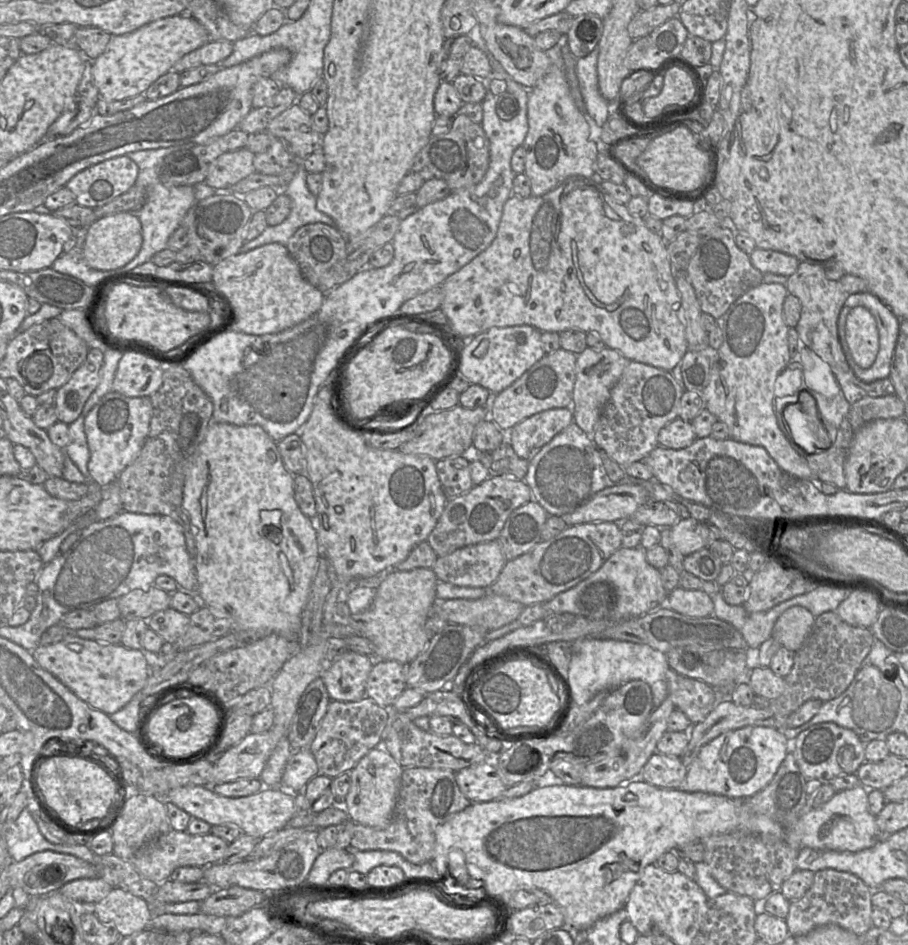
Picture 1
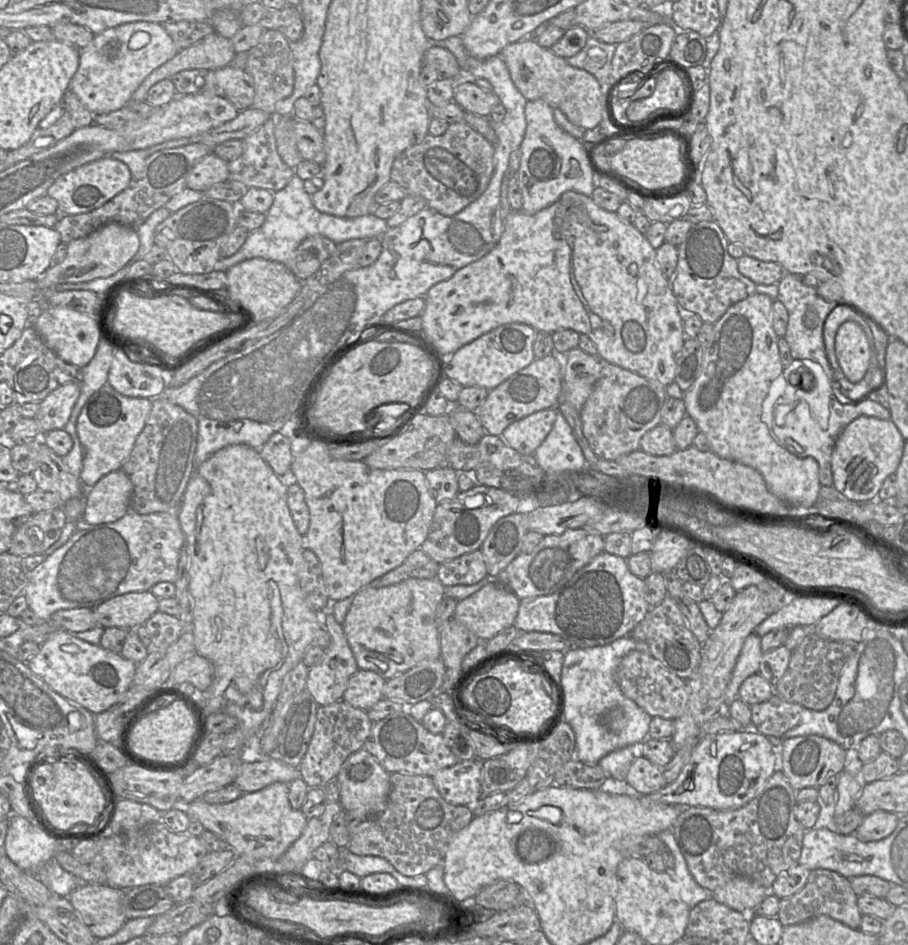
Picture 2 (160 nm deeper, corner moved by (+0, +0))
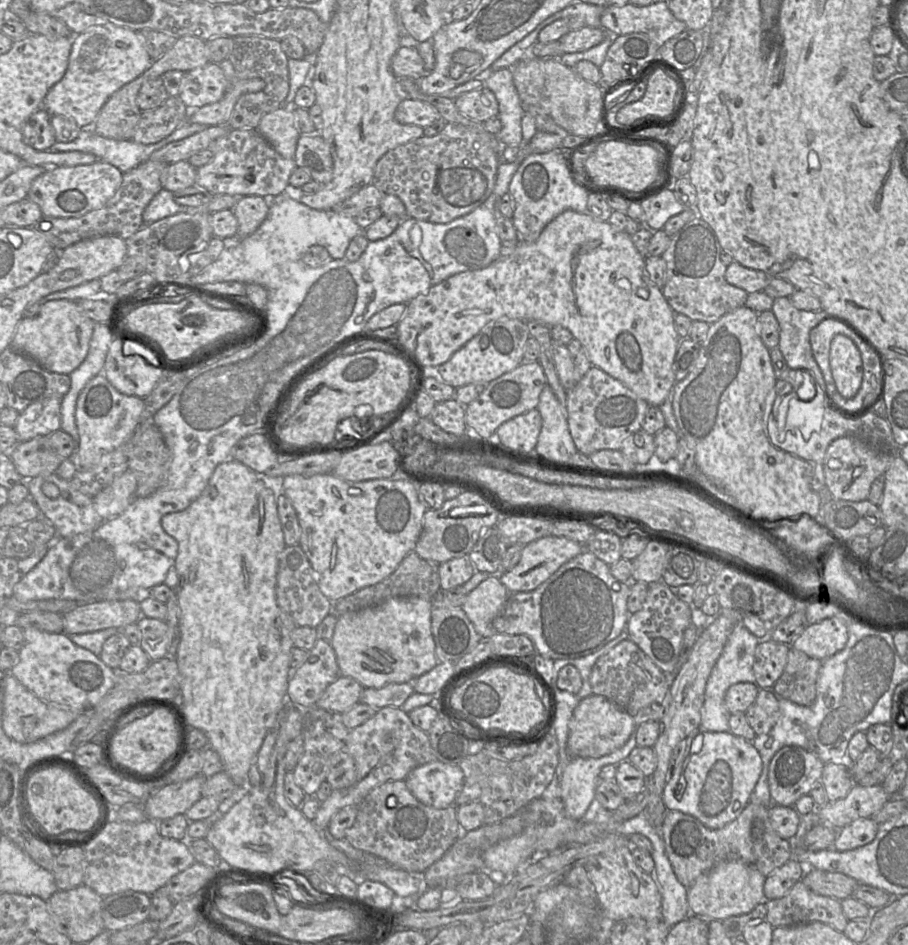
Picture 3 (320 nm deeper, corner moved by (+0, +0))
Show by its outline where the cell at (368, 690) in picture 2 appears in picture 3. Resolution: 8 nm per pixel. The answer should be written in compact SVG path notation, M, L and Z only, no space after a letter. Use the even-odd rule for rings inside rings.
M341 676L326 688L315 707L342 714L359 703L363 690L355 679Z

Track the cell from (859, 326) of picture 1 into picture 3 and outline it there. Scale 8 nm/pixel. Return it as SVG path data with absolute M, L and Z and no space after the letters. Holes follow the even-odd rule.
M843 334L831 341L829 363L837 391L844 398L854 397L861 385L863 363L855 343Z

